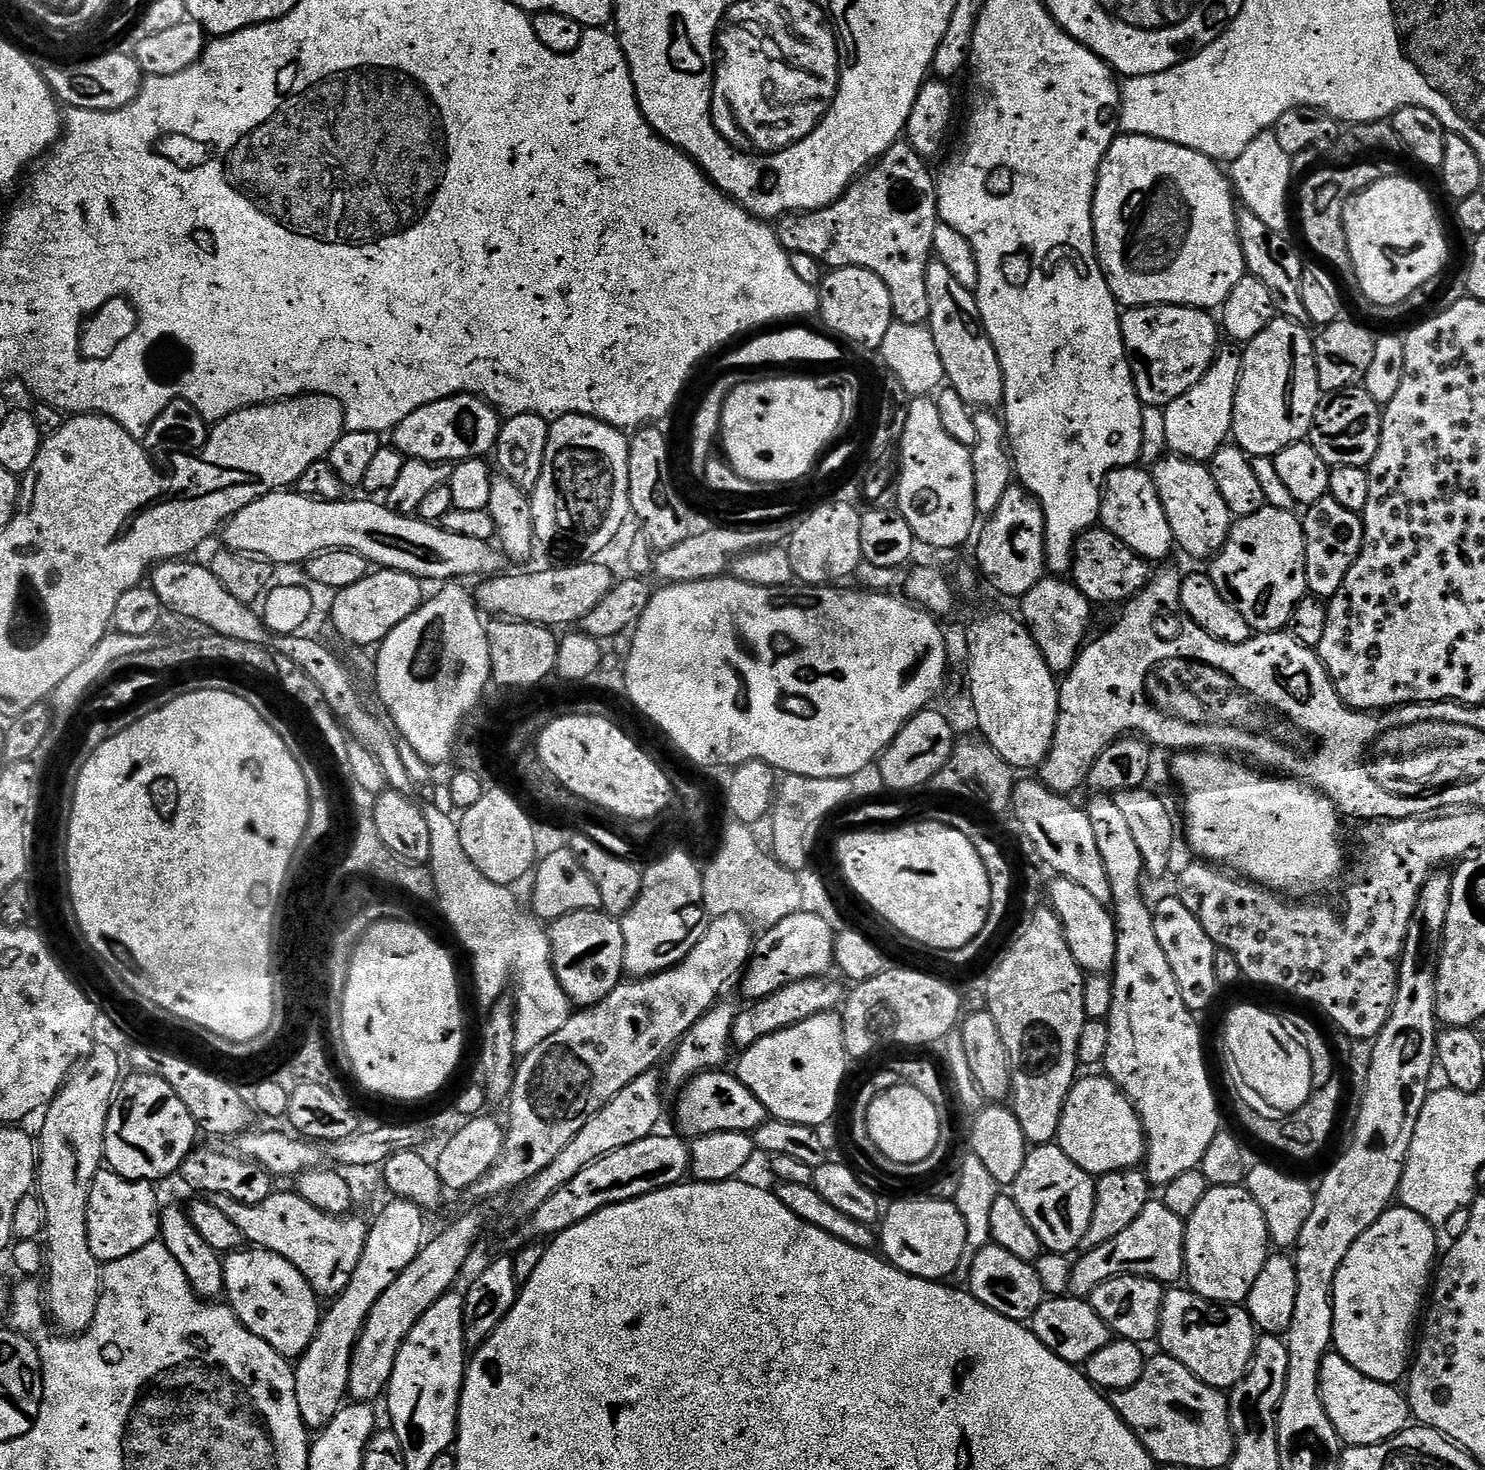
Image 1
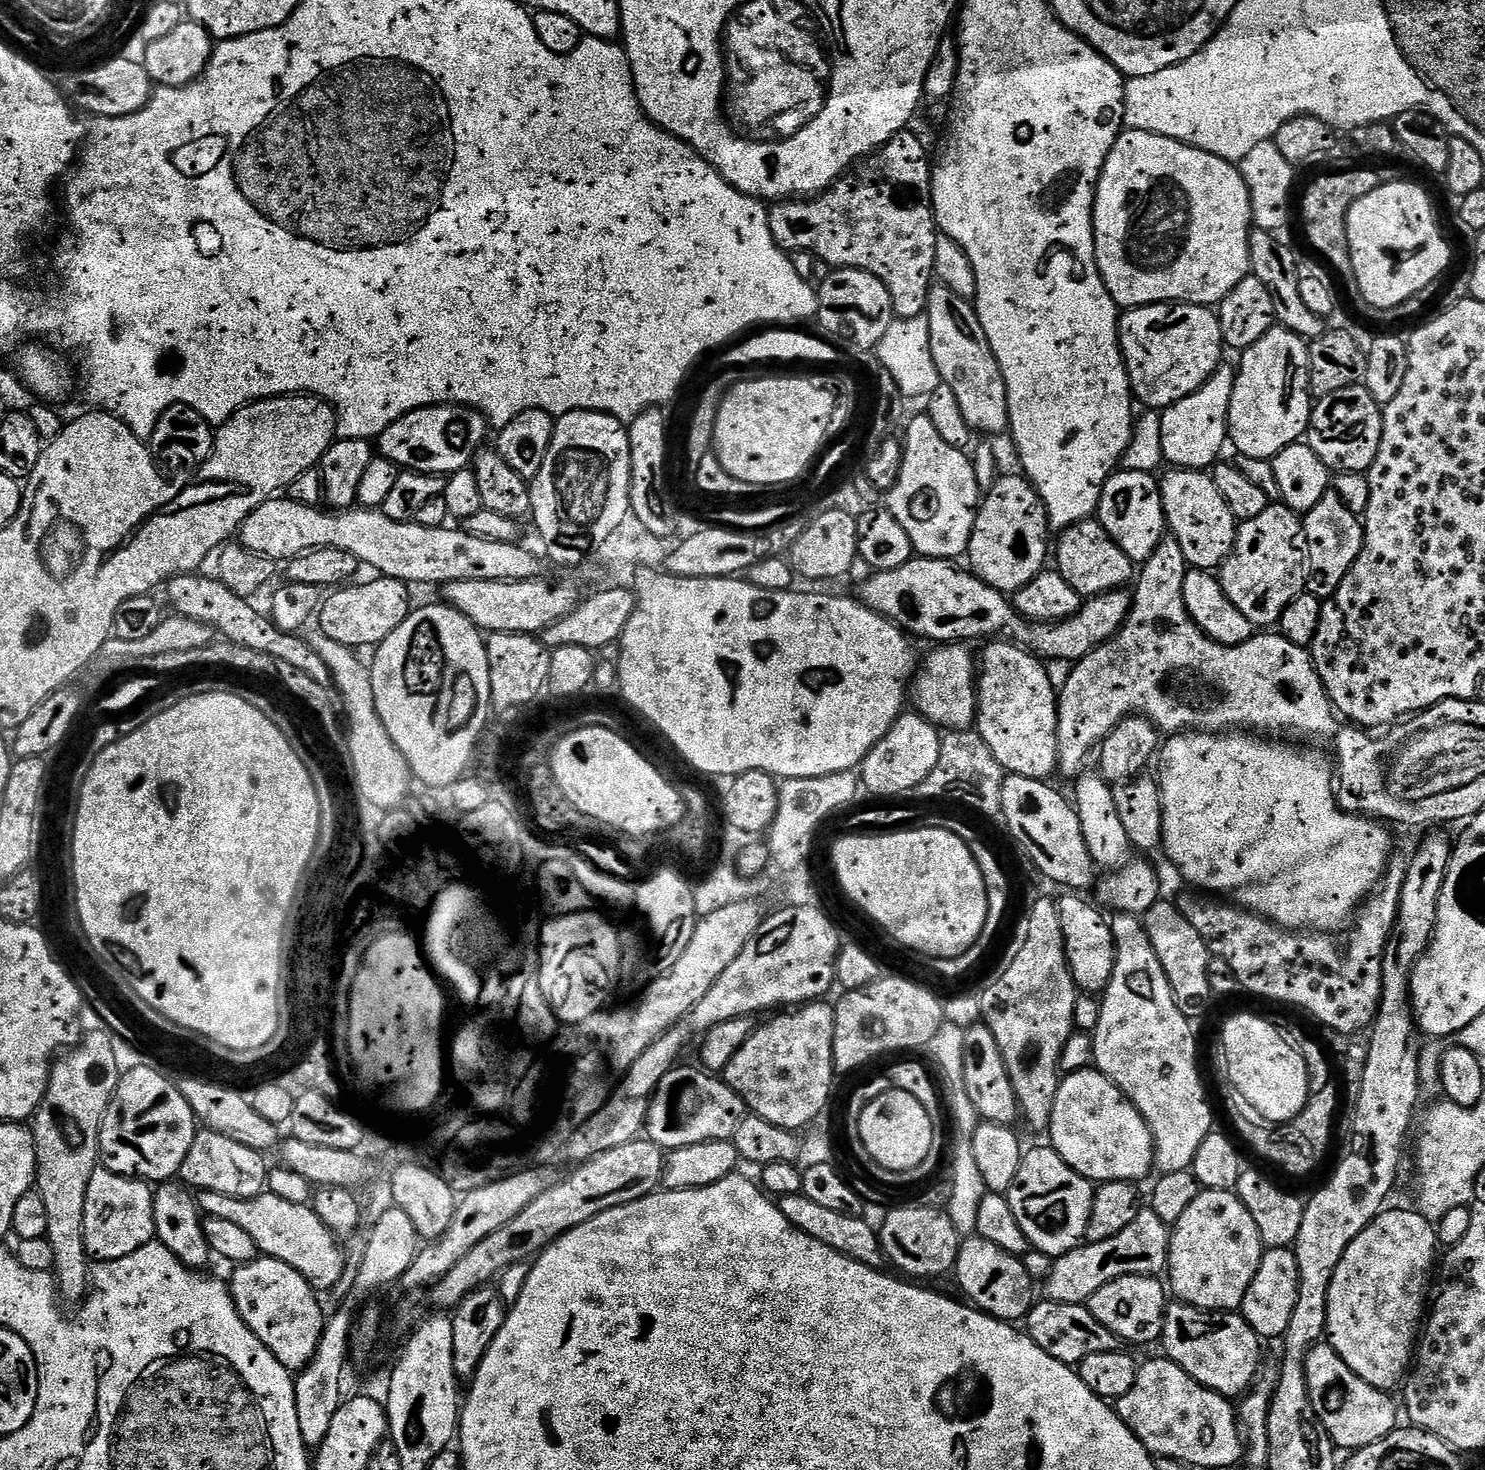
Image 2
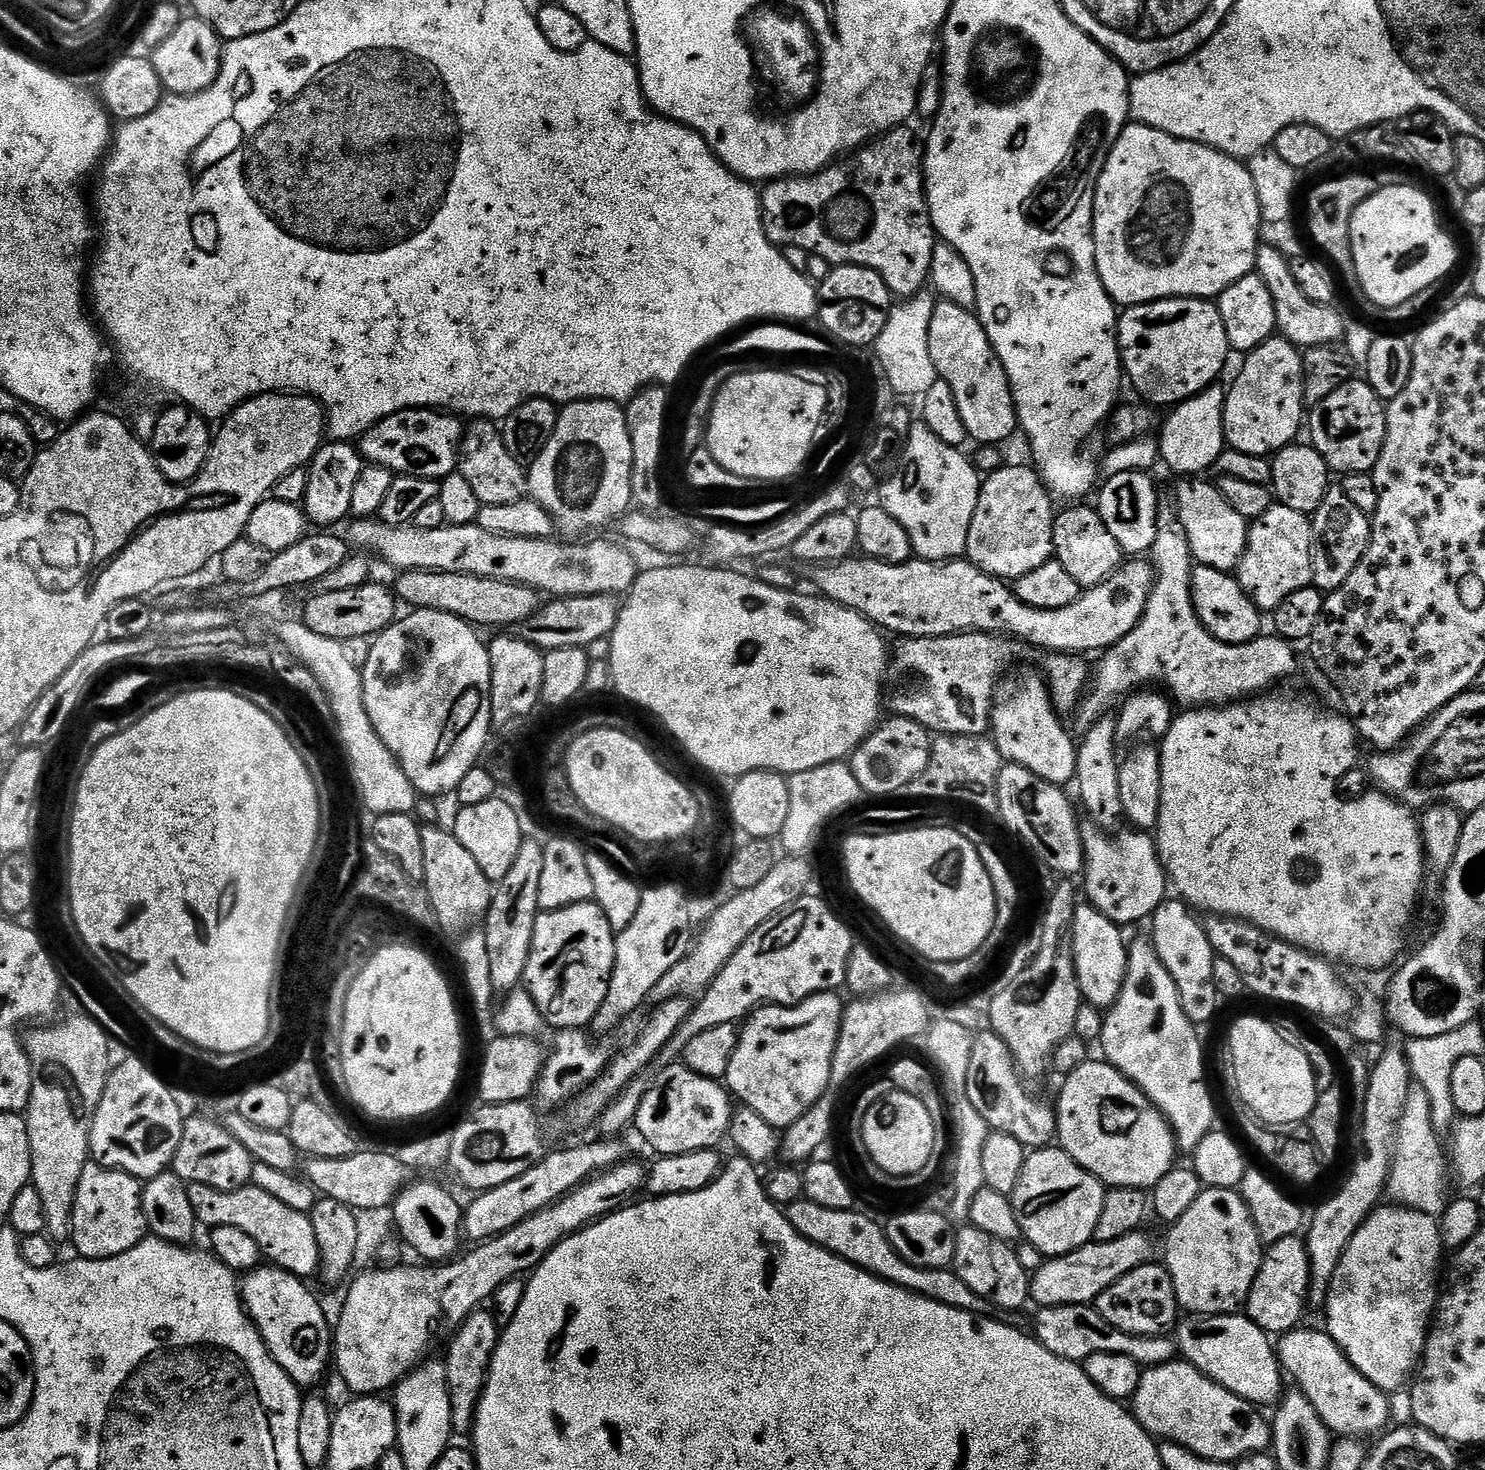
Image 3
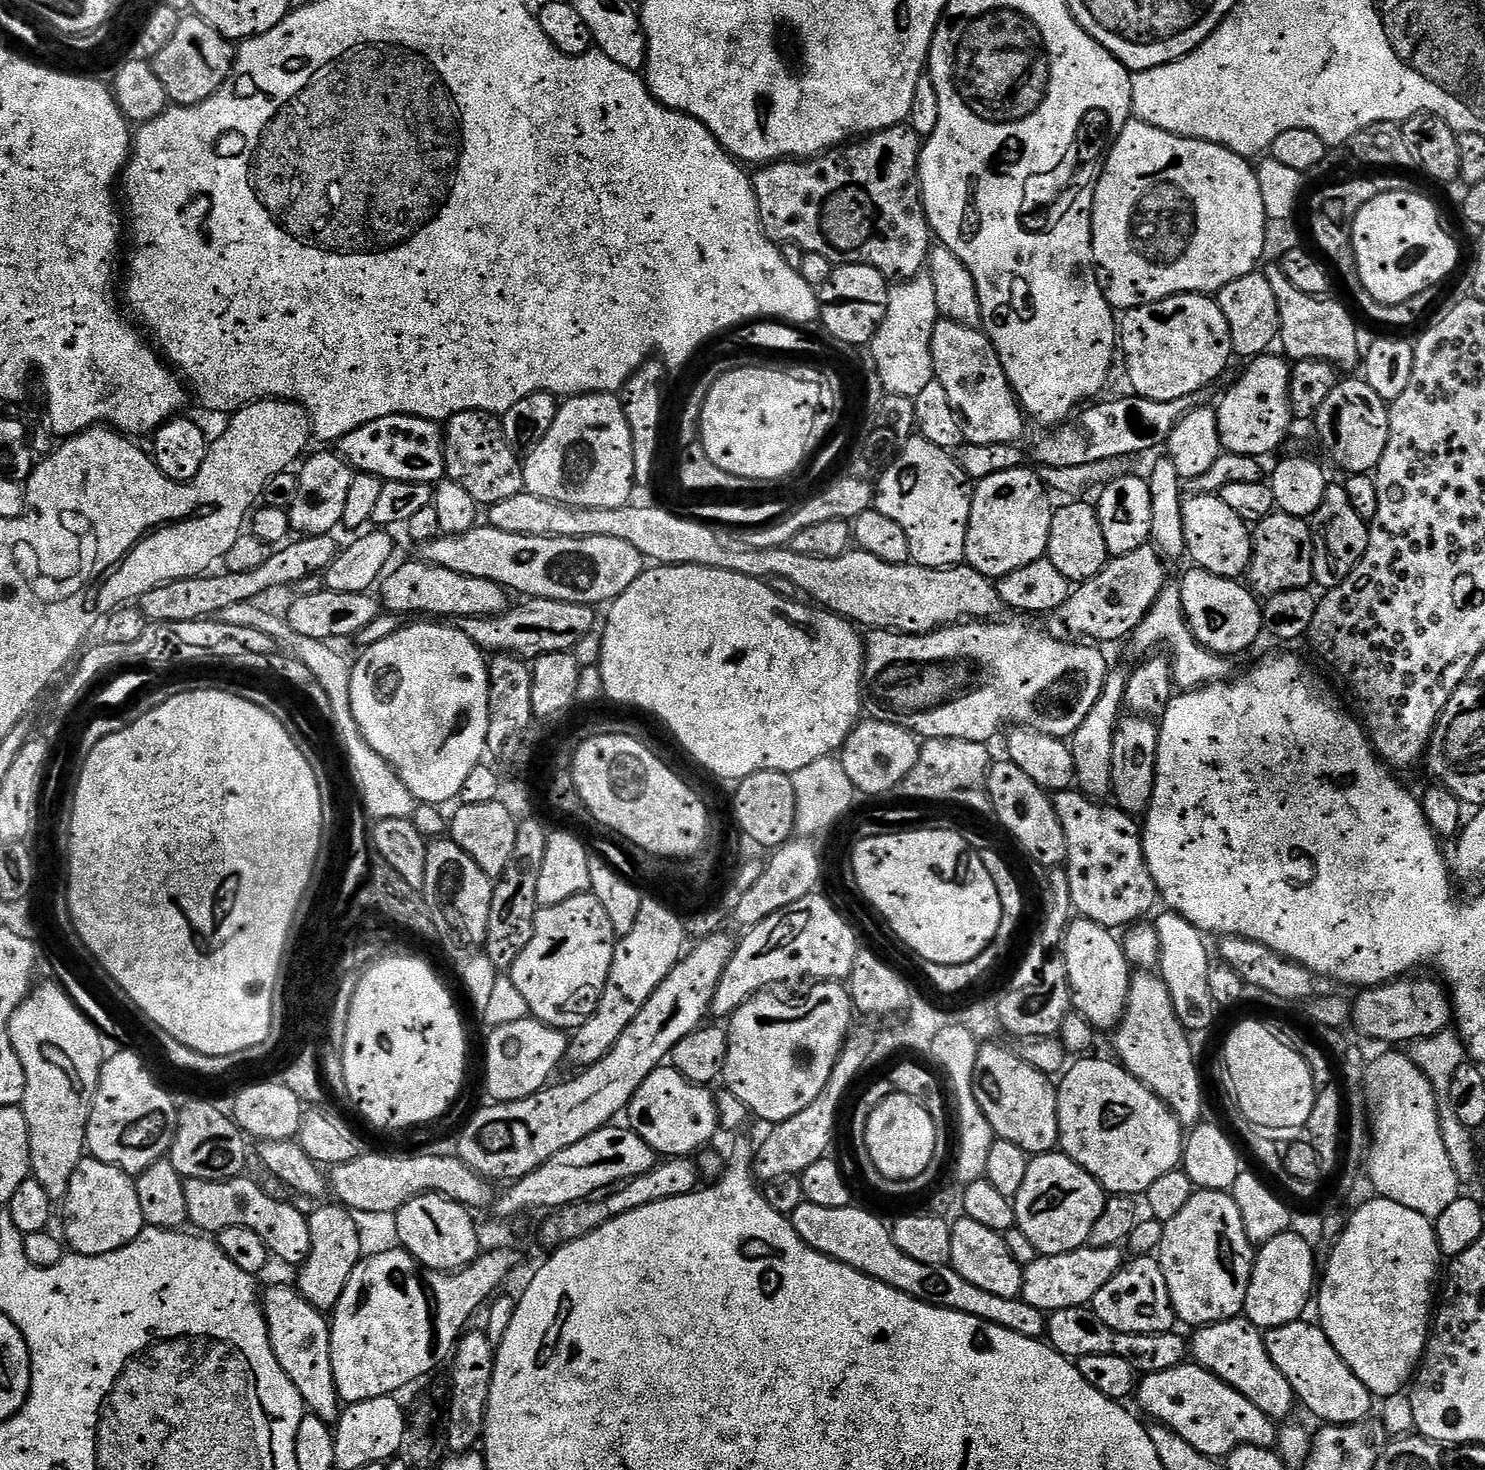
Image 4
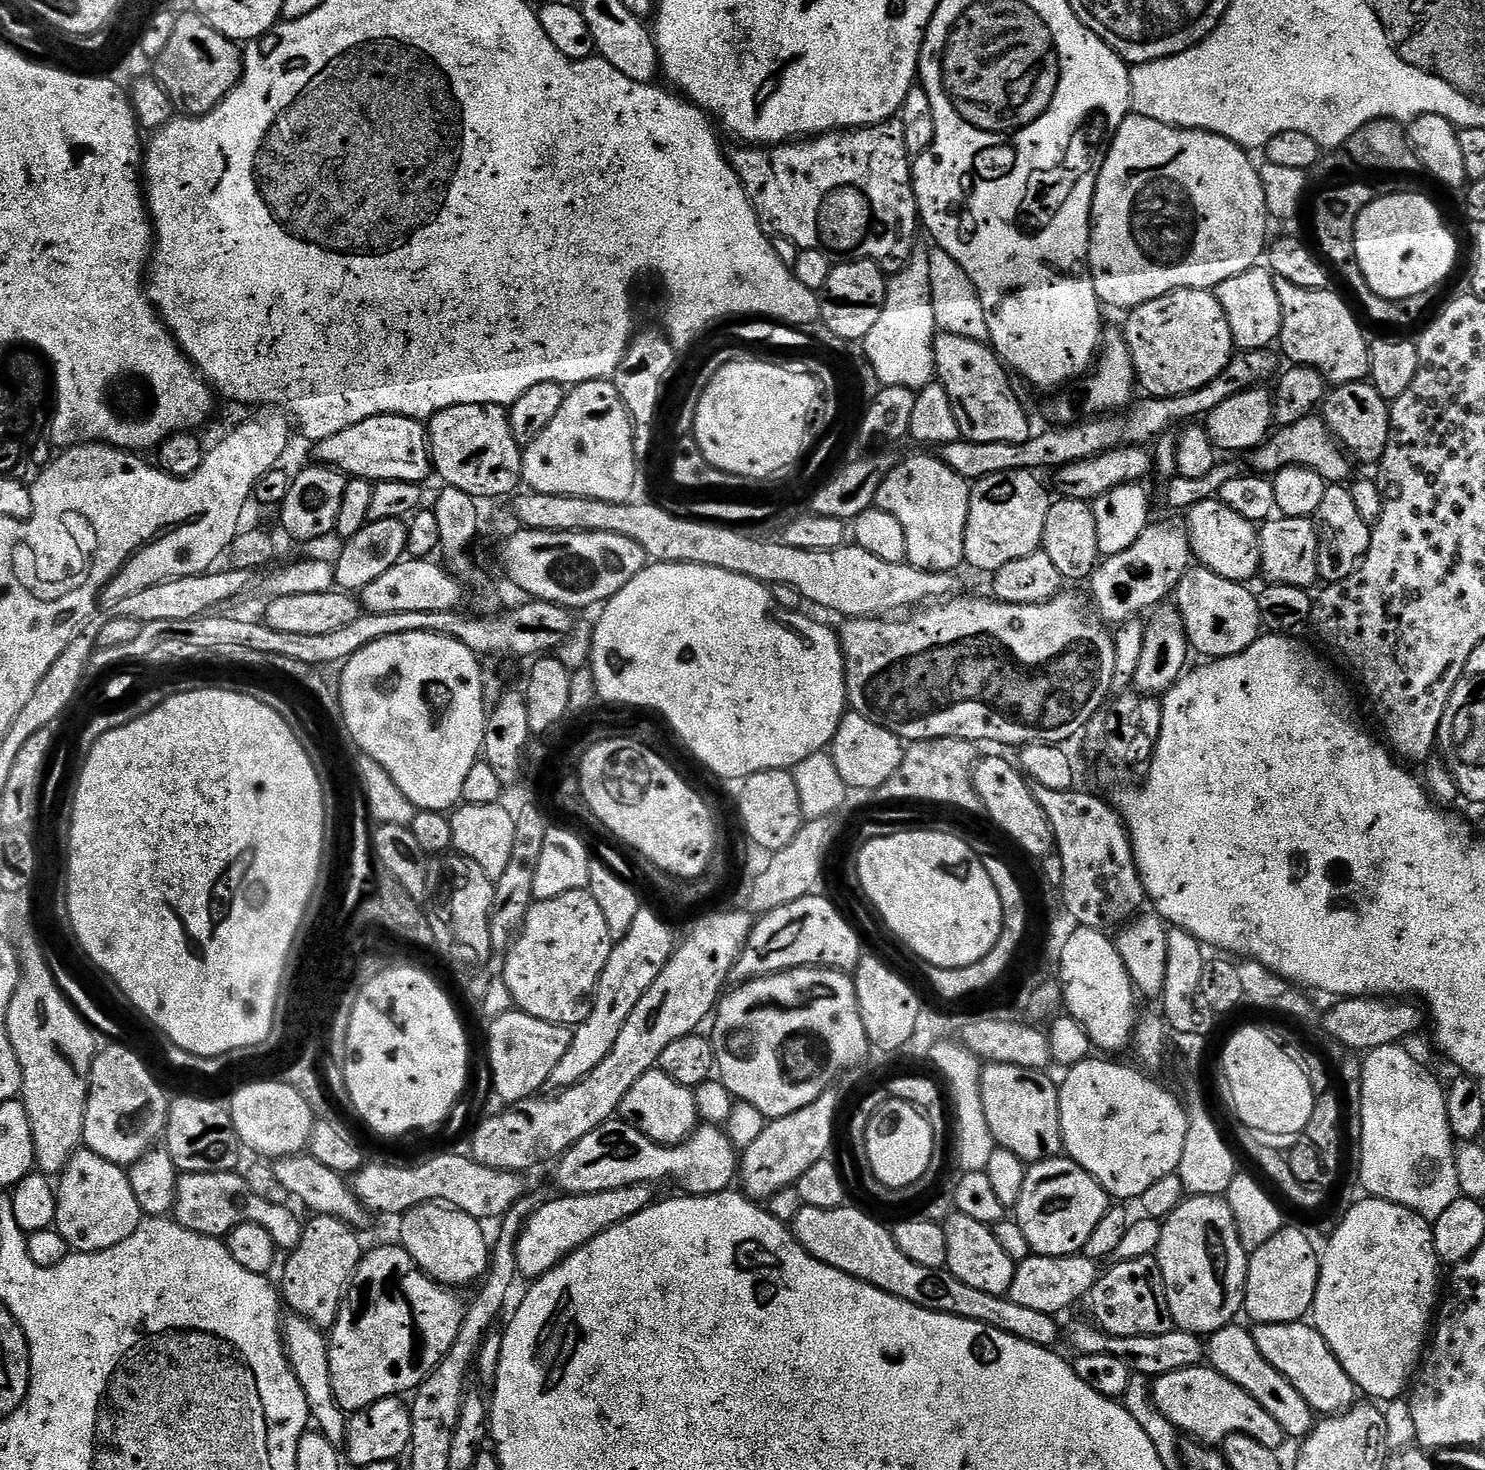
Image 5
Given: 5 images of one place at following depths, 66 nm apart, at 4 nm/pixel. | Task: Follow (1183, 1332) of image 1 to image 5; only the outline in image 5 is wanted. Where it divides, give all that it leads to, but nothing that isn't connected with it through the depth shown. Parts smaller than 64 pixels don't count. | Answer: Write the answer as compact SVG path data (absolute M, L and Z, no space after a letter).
M1236 1322L1227 1324L1226 1327L1219 1328L1217 1332L1207 1337L1207 1363L1218 1374L1230 1378L1230 1382L1242 1386L1242 1390L1246 1390L1246 1394L1250 1394L1250 1398L1254 1398L1254 1402L1258 1402L1258 1406L1262 1406L1262 1410L1268 1411L1274 1422L1282 1426L1284 1435L1289 1441L1303 1441L1304 1437L1310 1435L1316 1427L1317 1413L1313 1412L1310 1402L1306 1402L1306 1398L1302 1398L1302 1394L1294 1390L1288 1379L1278 1370L1274 1370L1274 1366L1270 1366L1266 1358L1262 1358L1262 1350L1254 1346L1251 1331L1247 1327L1239 1328L1238 1325Z

